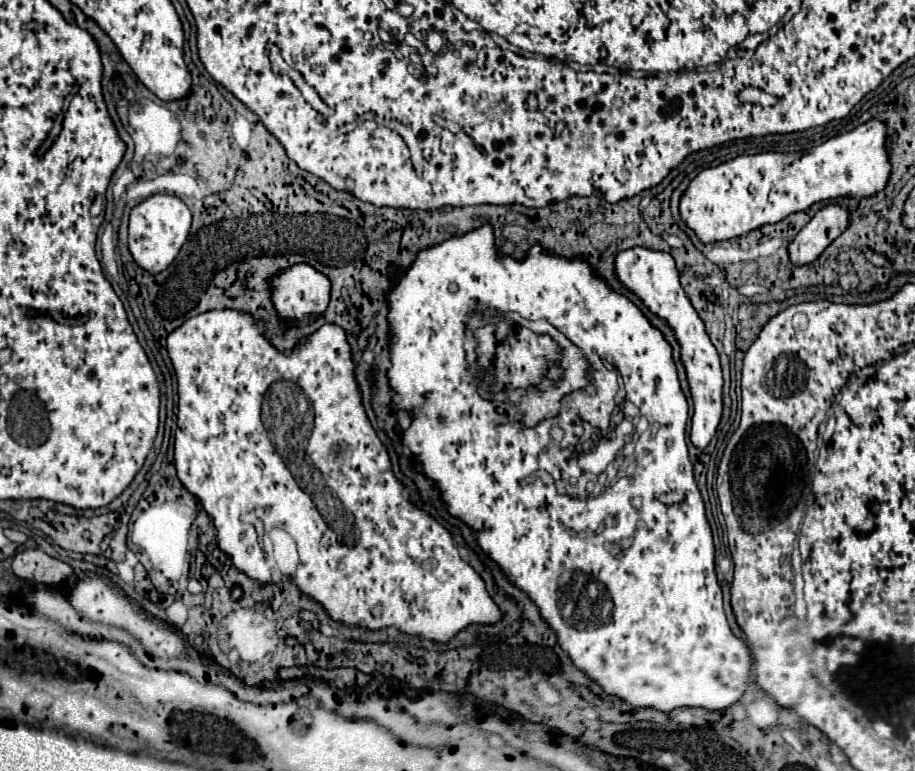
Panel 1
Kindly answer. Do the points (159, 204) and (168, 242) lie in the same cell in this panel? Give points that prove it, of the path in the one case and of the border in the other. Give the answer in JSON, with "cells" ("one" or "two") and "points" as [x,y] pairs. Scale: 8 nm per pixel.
{"cells":"one","points":[[157,231]]}

